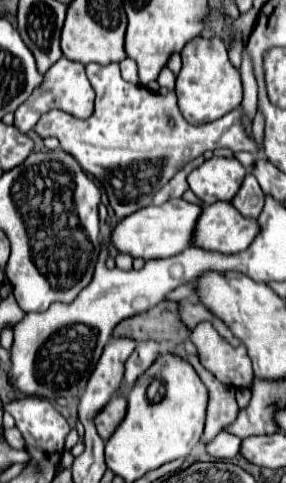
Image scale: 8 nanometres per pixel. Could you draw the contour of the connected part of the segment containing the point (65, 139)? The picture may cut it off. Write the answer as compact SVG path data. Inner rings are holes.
M87 64L85 70L96 92L94 114L80 120L62 110L50 110L38 120L36 132L42 138L56 136L60 140L60 148L72 154L84 172L102 182L116 218L126 218L128 214L152 204L152 196L160 190L160 186L186 166L188 160L202 156L206 150L230 148L234 152L260 152L256 140L246 132L240 108L224 114L220 120L192 126L180 114L174 92L162 96L144 86L126 82L120 76L118 64ZM168 120L174 120L174 128L168 126Z

